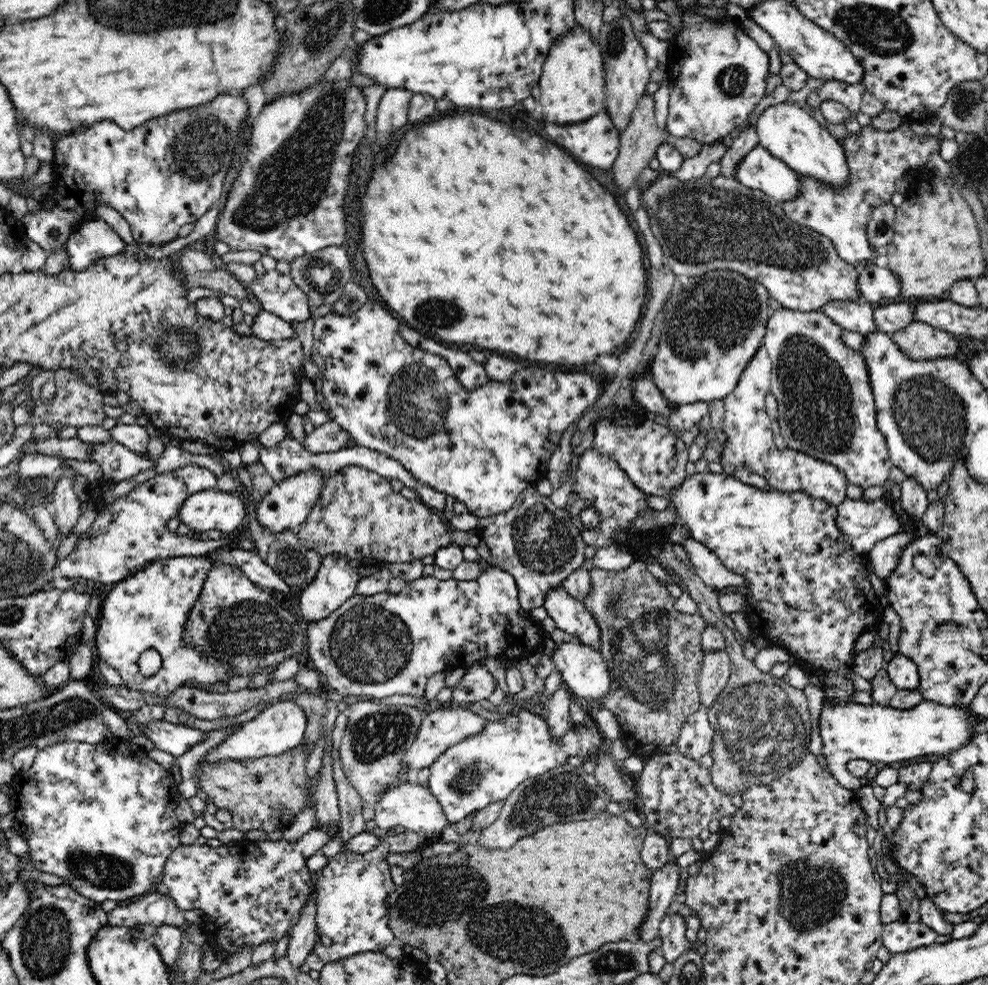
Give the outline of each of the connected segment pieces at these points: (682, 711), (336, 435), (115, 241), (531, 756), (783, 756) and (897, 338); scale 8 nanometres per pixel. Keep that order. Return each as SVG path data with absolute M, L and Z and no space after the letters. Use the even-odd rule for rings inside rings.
M635 560L624 570L604 570L593 566L589 570L590 592L582 598L582 605L594 617L600 629L600 652L607 662L610 675L608 692L597 704L611 710L621 729L620 739L632 755L650 757L662 750L672 750L679 739L687 718L700 708L700 691L696 686L704 652L701 635L707 622L701 615L689 615L674 608L675 599L664 582L646 569L645 561Z
M328 421L315 428L303 442L303 447L314 453L336 452L352 445L351 434L344 430L336 421Z
M103 219L83 222L66 240L64 270L84 272L100 259L125 251L126 244Z
M528 707L517 709L503 721L489 721L480 734L450 746L429 767L429 789L442 806L448 822L458 822L474 810L505 800L528 778L535 778L564 765L569 756L585 760L605 751L606 739L592 722L591 726L572 726L560 742L551 742L548 723Z
M724 617L716 626L711 625L722 633L731 668L726 686L707 709L713 732L711 755L714 759L708 770L711 770L713 786L733 798L736 794L744 796L752 786L768 786L810 753L812 718L804 691L794 689L770 672L760 671L752 659L744 656L741 641L724 623Z
M912 322L891 336L900 350L916 360L930 360L930 358L940 358L940 356L955 358L954 354L960 348L954 339L956 336L924 322Z

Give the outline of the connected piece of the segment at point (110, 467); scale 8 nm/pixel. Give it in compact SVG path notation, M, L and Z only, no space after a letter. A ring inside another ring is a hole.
M120 443L93 444L93 460L104 471L104 480L118 482L153 467L152 462Z

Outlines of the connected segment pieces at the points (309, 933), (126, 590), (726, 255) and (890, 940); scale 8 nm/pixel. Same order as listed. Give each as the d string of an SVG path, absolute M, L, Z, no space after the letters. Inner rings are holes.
M322 869L311 874L311 890L306 896L304 906L300 908L300 918L294 922L289 936L289 945L287 946L287 955L292 966L298 969L302 966L310 950L314 950L314 944L317 941L317 896L316 878Z
M179 556L151 562L126 579L115 583L100 602L94 623L96 655L102 662L118 671L122 684L132 690L153 692L160 698L166 698L178 686L184 686L191 680L195 683L210 684L232 678L232 669L228 663L214 659L204 659L196 649L184 647L180 643L184 622L192 602L202 590L204 578L212 568L208 559L195 556ZM148 649L160 653L162 664L154 676L140 674L138 659Z
M662 172L653 182L643 184L639 189L640 207L644 207L644 209L646 209L648 223L650 223L650 230L656 237L656 240L660 243L665 261L675 276L681 279L687 277L698 277L718 270L742 274L742 277L747 280L764 286L769 293L769 296L778 301L782 307L804 312L816 312L820 309L820 307L825 306L828 302L834 300L861 300L860 294L857 290L857 278L859 275L852 265L847 264L845 260L838 257L836 249L834 249L834 245L832 245L832 240L822 236L822 234L817 233L812 229L808 229L808 227L800 226L794 223L794 221L791 221L788 217L786 217L786 214L784 214L784 211L778 202L773 202L771 199L767 199L766 197L757 198L754 195L754 189L746 188L746 186L740 184L738 179L726 178L720 174L715 178L708 178L706 175L702 175L700 178L694 178L694 180L686 180L686 182L682 182L679 180L677 175Z
M896 920L883 926L882 946L893 955L907 953L934 943L942 944L950 939L949 935L939 935L920 921L900 922Z

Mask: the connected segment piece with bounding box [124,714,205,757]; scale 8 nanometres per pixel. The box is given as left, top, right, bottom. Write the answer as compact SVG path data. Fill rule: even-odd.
M132 714L131 717L125 717L124 721L130 724L134 733L150 739L156 749L170 753L174 757L185 754L195 743L205 738L204 732L200 732L200 730L175 724L164 718L139 723Z

